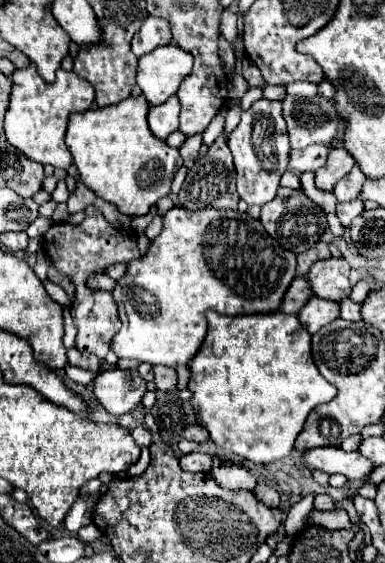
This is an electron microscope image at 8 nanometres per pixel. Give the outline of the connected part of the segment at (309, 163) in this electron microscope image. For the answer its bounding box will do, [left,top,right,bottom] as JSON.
[288,146,328,174]

